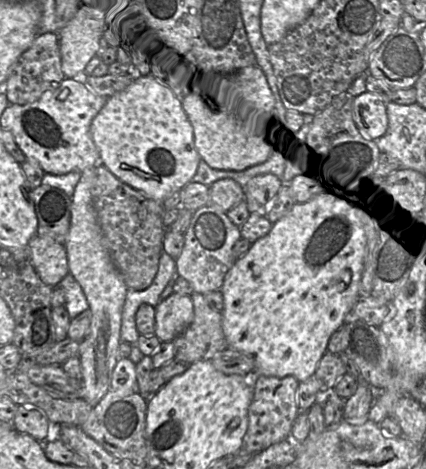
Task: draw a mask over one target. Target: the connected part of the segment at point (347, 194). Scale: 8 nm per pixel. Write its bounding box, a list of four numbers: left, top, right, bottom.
[221,186,371,382]

